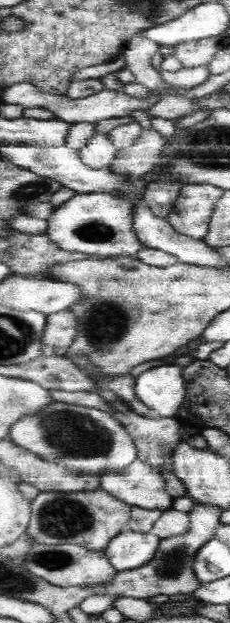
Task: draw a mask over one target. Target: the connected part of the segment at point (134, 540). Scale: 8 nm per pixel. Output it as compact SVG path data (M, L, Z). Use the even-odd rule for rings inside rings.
M124 531L110 540L103 552L119 571L134 570L156 558L161 542L162 539L153 532L138 534Z

